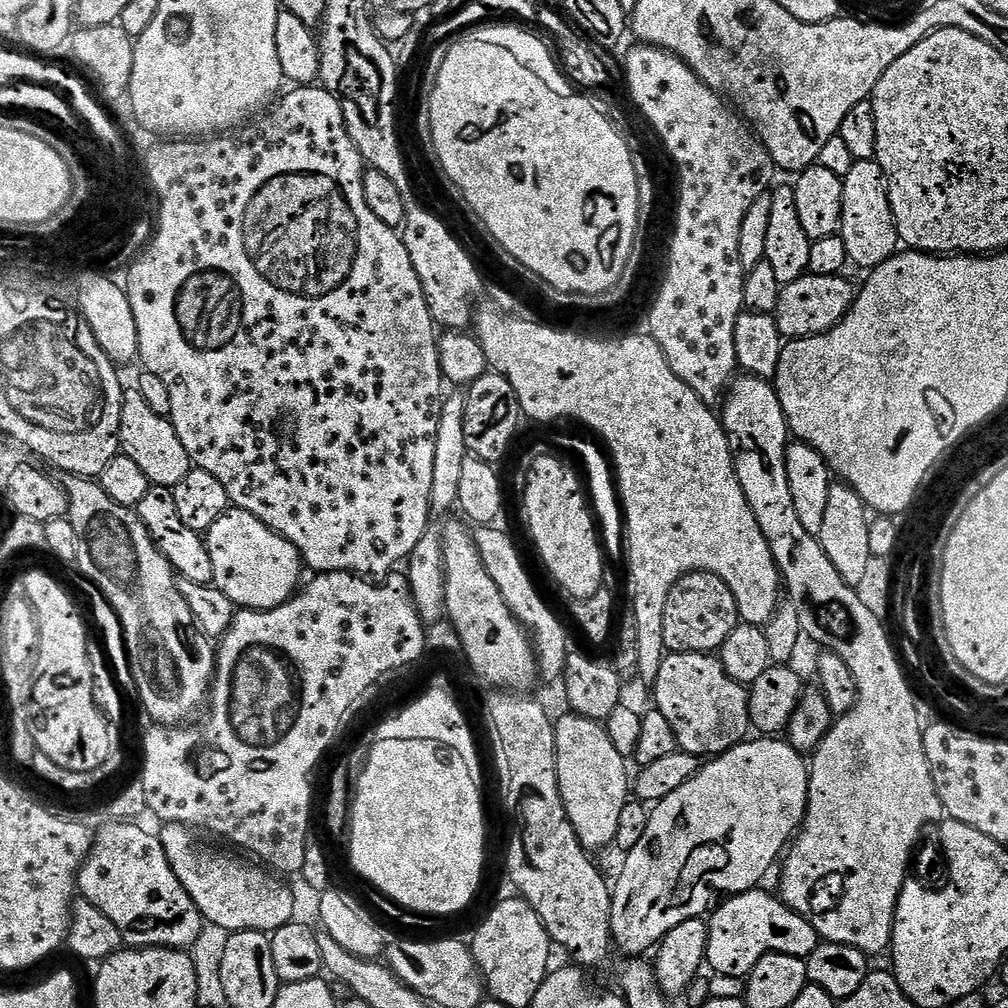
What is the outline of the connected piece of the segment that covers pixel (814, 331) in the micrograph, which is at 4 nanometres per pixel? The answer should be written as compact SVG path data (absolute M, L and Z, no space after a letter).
M805 274L794 282L783 285L774 313L776 332L785 341L804 340L807 336L817 336L828 332L838 322L846 318L856 300L857 289L847 280L847 275L814 276Z

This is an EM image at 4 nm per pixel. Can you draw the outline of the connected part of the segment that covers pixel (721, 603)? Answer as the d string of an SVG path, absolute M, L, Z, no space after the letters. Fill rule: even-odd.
M689 572L674 586L674 590L670 590L670 598L666 598L666 614L662 618L662 638L664 639L664 647L668 652L706 652L709 654L715 653L726 642L726 638L730 638L730 634L736 625L741 623L741 618L738 612L734 594L730 592L730 586L722 580L722 578L714 572Z

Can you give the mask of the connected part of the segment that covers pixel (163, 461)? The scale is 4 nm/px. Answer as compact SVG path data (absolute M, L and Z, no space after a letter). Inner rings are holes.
M128 390L124 394L120 419L120 452L129 456L142 469L142 474L146 474L149 485L157 484L171 489L178 482L182 482L182 478L186 478L186 474L194 467L190 454L186 454L186 446L182 446L182 438L178 438L174 430L171 419L154 414L154 410L146 406L146 398L142 398L138 390Z

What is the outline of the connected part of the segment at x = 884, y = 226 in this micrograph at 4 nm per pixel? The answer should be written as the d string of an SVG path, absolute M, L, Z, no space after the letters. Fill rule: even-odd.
M858 160L850 166L850 174L842 179L842 218L838 235L846 242L846 254L853 265L863 270L877 268L898 252L898 220L895 215L892 217L893 201L884 172L875 160Z

